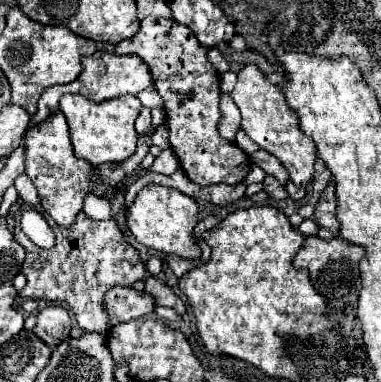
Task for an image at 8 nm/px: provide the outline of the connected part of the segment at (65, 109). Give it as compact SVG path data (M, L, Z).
M65 94L59 102L59 108L67 118L77 158L83 158L93 166L99 166L105 162L123 162L135 152L137 132L133 124L141 110L141 102L135 96L121 96L95 104L83 96Z

